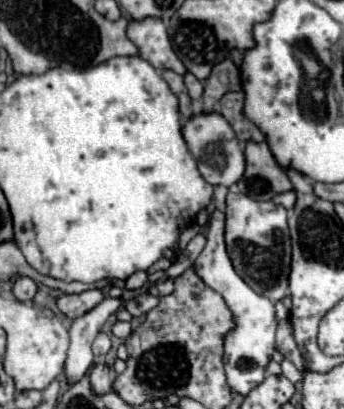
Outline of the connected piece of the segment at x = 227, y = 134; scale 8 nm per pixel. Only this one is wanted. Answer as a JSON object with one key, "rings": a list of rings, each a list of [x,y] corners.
{"rings":[[[215,111],[193,115],[183,125],[181,133],[183,133],[183,139],[189,147],[189,151],[197,159],[199,171],[207,183],[229,187],[241,179],[241,175],[245,171],[245,157],[243,157],[243,151],[239,149],[239,141],[235,137],[235,131],[231,129],[231,125],[227,123],[227,119],[223,115],[219,115]]]}

